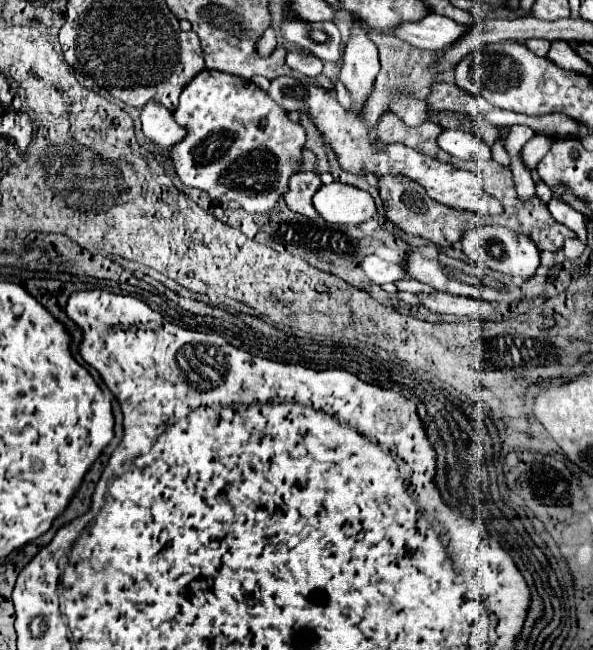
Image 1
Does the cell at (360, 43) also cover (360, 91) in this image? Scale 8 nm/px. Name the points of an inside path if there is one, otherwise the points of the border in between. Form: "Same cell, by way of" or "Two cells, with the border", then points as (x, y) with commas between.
Same cell, by way of (362, 67)

